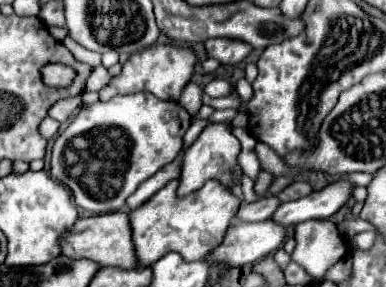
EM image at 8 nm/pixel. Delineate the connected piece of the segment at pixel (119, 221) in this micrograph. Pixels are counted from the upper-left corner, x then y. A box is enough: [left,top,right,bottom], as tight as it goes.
[60,212,136,270]

